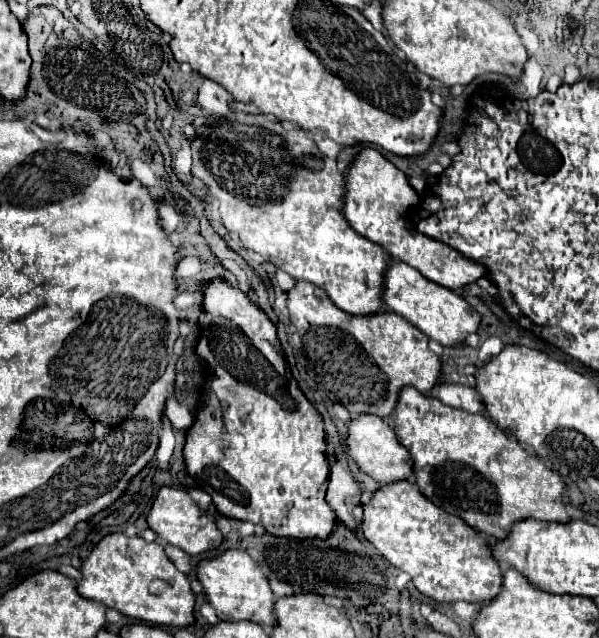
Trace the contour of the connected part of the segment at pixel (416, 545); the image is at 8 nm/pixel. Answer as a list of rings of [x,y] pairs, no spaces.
[[[402,480],[380,488],[372,502],[364,506],[364,522],[362,522],[364,536],[376,546],[376,550],[396,568],[412,576],[414,586],[428,598],[436,602],[480,602],[486,604],[494,600],[502,592],[502,570],[500,564],[494,560],[490,552],[488,540],[474,528],[470,528],[462,518],[452,516],[432,504],[416,484]]]

